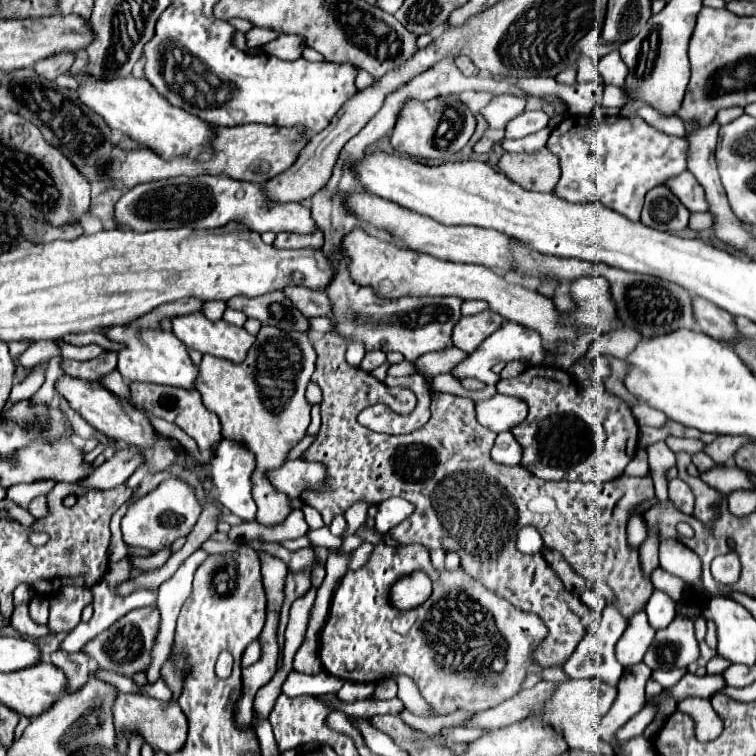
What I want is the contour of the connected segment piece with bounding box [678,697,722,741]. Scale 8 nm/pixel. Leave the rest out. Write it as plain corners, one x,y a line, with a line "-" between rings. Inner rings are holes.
690,697
678,703
678,711
688,713
690,717
694,717
696,721
696,737
700,741
710,741
716,739
716,735
720,735
722,723
716,717
712,705
708,699
700,699
700,697

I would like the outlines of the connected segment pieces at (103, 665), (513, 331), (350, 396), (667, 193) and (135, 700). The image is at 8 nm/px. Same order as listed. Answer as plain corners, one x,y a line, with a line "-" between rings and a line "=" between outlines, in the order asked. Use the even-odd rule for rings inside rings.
156,607
134,609
114,623
106,633
102,633
100,638
86,643
82,651
96,659
100,669
108,669
108,671
116,671
116,673
132,677
136,671
148,669
148,665
150,665
150,651
154,645
154,637
158,633
158,623
160,623
160,615
158,615
-
122,629
124,631
128,629
128,633
120,633
-
107,641
108,645
106,645
=
508,321
506,325
502,325
500,331
496,331
492,337
488,337
474,353
470,353
464,361
460,361
452,371
450,375
454,375
456,379
466,379
466,377
474,377
474,379
480,379
482,383
486,385
496,385
496,373
492,371
492,367
498,363
498,361
516,361
516,359
528,359
530,363
538,365
542,363
542,357
544,357
544,345
542,345
542,339
538,333
532,333
530,329
524,329
522,325
516,325
512,321
=
326,333
320,341
314,343
318,359
312,381
316,381
322,389
322,405
320,405
322,425
316,441
306,449
304,457
326,463
328,479
326,479
326,489
322,493
304,493
302,497
308,505
318,509
326,525
330,525
330,521
336,515
344,515
358,501
366,501
370,505
380,505
384,499
390,497
402,497
410,501
414,505
414,513
396,527
392,527
388,535
400,545
422,543
430,551
444,549
458,553
464,571
470,573
474,579
478,579
486,589
494,591
498,597
506,599
524,613
536,613
548,629
548,635
532,653
534,661
542,667
562,667
568,661
568,657
574,653
576,645
588,631
588,605
582,603
582,599
576,593
568,591
566,595
564,583
542,557
538,559
538,555
524,555
516,549
516,535
522,527
528,525
534,527
548,549
562,551
564,559
572,565
572,569
580,577
604,581
608,587
612,587
614,593
612,607
616,607
624,619
632,617
634,613
646,607
654,591
654,585
640,567
640,553
628,545
626,525
632,513
636,511
636,507
642,501
654,497
654,487
650,477
618,477
602,485
544,481
540,477
532,477
532,473
528,473
528,469
520,465
508,467
508,465
492,463
490,449
494,445
496,433
478,425
474,415
474,403
470,399
442,391
434,391
430,395
432,415
430,421
420,431
408,433
404,437
392,437
392,435
368,431
356,421
356,415
364,407
384,401
398,413
410,413
416,407
416,397
410,389
398,389
399,392
390,393
390,389
396,387
386,387
384,383
376,381
370,373
364,373
364,369
360,367
350,367
344,359
346,345
348,343
340,341
336,333
=
654,187
646,193
642,209
642,223
660,231
682,231
688,227
690,211
682,201
666,187
=
120,693
114,705
114,723
116,723
116,733
126,737
138,733
144,739
144,743
148,743
154,751
164,751
164,753
176,753
176,749
182,749
188,733
188,717
184,715
178,703
156,701
148,695

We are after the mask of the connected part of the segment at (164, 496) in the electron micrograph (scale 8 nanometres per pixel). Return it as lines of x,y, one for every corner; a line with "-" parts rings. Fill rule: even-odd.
166,479
156,489
152,489
150,493
146,493
128,507
128,513
122,519
124,541
130,547
160,551
172,541
176,541
176,537
186,537
196,525
200,511
202,511
200,503
196,501
192,487
178,479

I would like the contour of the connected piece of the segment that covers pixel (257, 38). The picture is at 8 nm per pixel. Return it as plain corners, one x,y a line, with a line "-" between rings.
254,27
254,29
250,29
250,31
246,33
246,45
248,45
248,47
262,47
262,45
266,45
268,41
276,39
278,35
280,35
280,33
272,31
272,29
258,29
258,27

